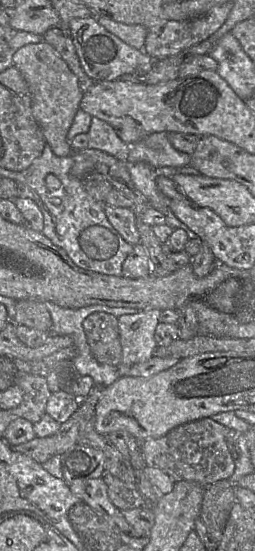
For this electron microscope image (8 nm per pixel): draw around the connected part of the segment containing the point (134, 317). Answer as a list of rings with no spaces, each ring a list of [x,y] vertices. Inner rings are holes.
[[[149,309],[118,317],[122,366],[132,366],[153,357],[157,347],[154,333],[160,314],[159,309]]]

